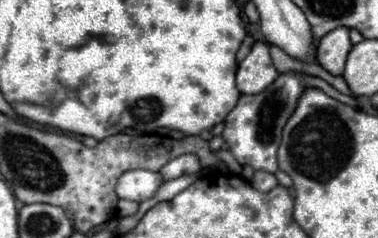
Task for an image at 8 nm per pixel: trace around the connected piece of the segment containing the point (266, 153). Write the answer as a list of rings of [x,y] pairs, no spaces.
[[[284,73],[278,75],[272,87],[266,87],[262,93],[240,97],[238,105],[228,113],[224,121],[224,133],[222,133],[222,139],[226,141],[238,163],[252,165],[254,169],[262,169],[268,173],[278,171],[276,151],[280,147],[282,129],[284,123],[288,123],[288,119],[292,117],[292,111],[296,109],[296,99],[300,99],[304,89],[306,87],[292,73]]]

